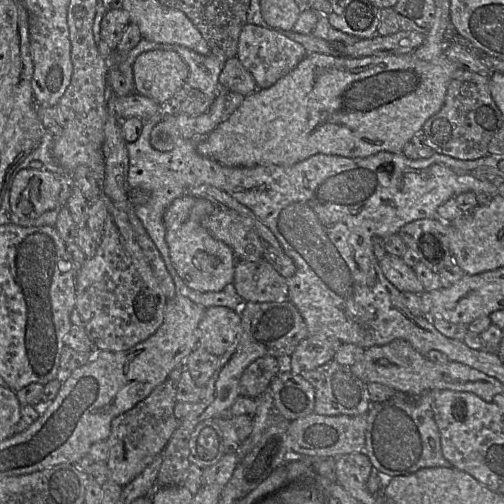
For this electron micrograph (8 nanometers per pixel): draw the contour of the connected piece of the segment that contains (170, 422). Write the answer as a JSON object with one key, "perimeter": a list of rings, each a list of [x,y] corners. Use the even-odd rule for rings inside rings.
{"perimeter":[[[168,377],[133,408],[112,420],[111,432],[106,439],[109,446],[106,460],[109,479],[125,486],[163,451],[179,424],[179,419],[174,415],[177,402],[175,383]]]}

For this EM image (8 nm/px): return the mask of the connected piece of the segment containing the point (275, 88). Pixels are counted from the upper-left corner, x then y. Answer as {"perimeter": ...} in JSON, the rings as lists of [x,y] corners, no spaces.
{"perimeter":[[[308,53],[291,72],[279,79],[271,87],[259,88],[255,92],[246,95],[241,105],[225,121],[197,141],[196,150],[200,155],[231,167],[252,167],[256,165],[289,166],[317,153],[349,158],[369,157],[381,151],[399,153],[402,152],[407,142],[421,132],[424,123],[442,108],[449,83],[458,70],[459,68],[443,54],[432,61],[424,61],[416,58],[412,53],[360,58]]]}

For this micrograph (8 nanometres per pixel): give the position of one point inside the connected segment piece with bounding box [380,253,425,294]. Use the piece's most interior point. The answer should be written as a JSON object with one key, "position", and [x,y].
{"position":[402,276]}

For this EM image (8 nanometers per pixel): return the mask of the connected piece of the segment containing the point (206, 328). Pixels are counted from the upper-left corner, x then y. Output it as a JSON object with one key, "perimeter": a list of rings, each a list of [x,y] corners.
{"perimeter":[[[213,305],[205,309],[198,325],[199,345],[221,356],[233,344],[241,330],[241,317],[233,309]]]}

